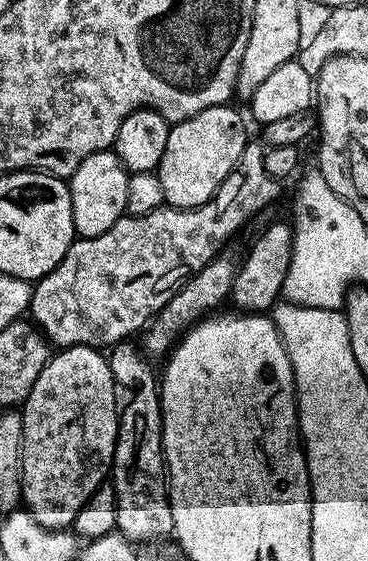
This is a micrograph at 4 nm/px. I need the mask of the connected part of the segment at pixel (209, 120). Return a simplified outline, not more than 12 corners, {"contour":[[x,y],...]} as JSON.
{"contour":[[233,105],[172,124],[155,172],[171,207],[206,203],[237,168]]}

